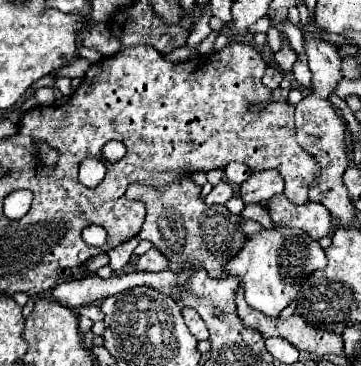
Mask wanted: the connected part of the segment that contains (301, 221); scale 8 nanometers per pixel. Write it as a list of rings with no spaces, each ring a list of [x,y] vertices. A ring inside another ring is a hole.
[[[278,195],[270,199],[268,211],[274,225],[298,227],[306,231],[312,239],[322,239],[332,229],[332,217],[328,209],[320,203],[308,201],[304,205],[294,205],[284,195]]]

